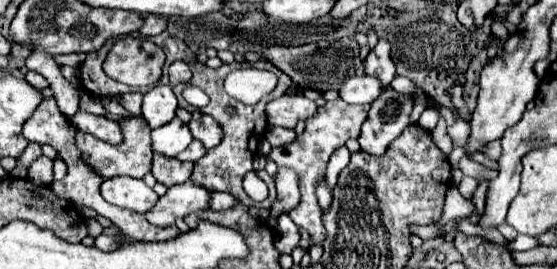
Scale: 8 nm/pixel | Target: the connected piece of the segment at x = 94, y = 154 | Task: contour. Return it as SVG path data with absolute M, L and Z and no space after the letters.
M132 118L132 120L122 120L122 134L124 142L118 146L112 146L108 142L102 142L90 134L78 132L76 134L76 144L82 150L82 158L104 178L114 178L114 176L132 176L132 178L142 178L144 174L150 172L152 168L152 146L150 146L150 126L142 118Z

